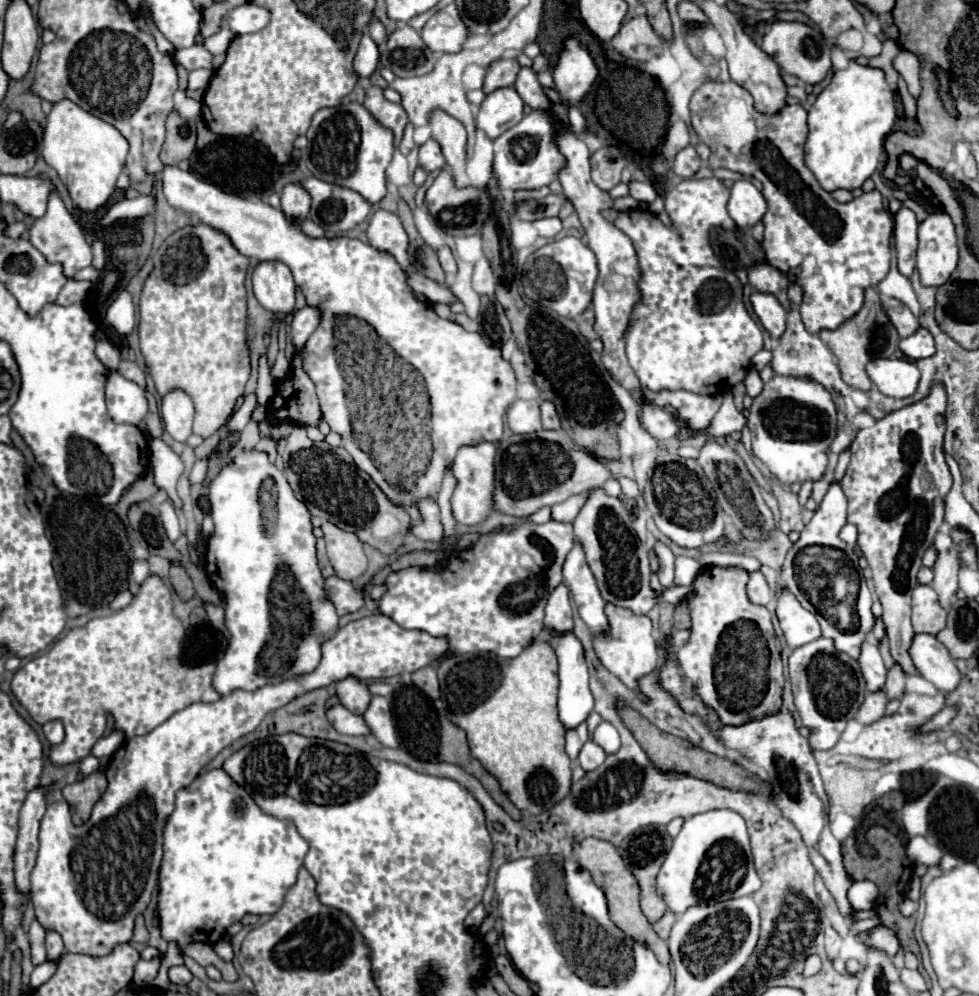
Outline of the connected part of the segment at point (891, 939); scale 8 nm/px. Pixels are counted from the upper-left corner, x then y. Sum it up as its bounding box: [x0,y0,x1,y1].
[860,925,900,957]

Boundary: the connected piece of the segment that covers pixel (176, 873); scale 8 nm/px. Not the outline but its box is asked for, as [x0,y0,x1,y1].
[158,767,308,949]

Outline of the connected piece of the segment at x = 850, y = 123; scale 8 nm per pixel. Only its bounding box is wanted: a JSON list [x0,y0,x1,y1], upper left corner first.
[806,61,894,193]

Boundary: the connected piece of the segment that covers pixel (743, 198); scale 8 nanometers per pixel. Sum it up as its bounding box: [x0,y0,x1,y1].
[728,179,768,231]

